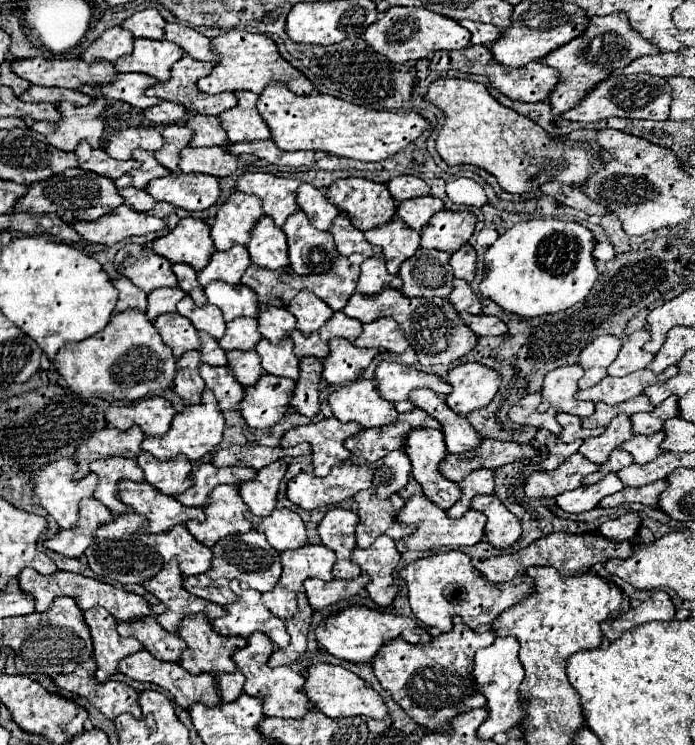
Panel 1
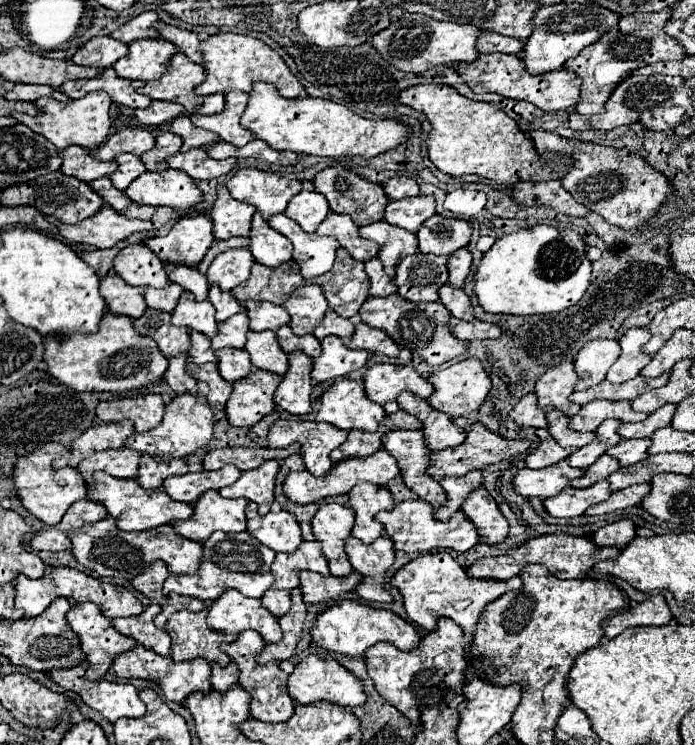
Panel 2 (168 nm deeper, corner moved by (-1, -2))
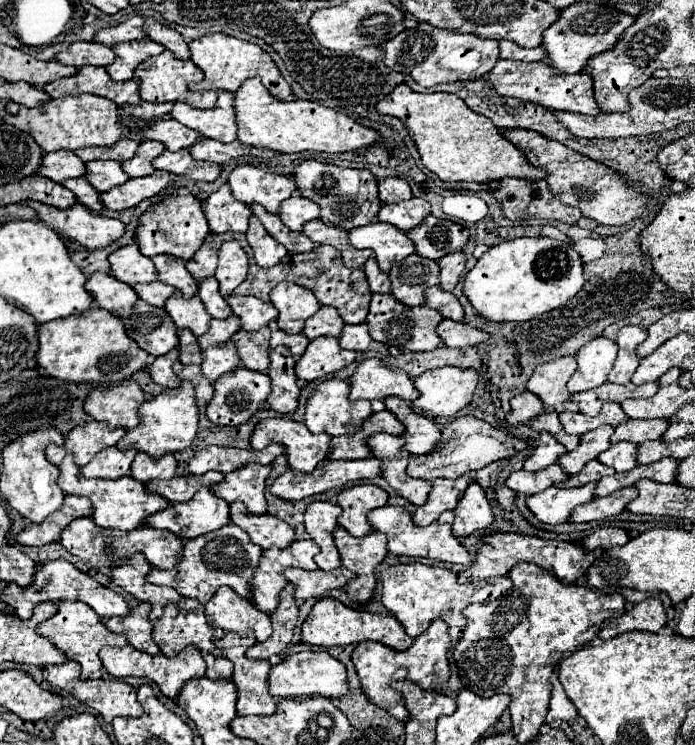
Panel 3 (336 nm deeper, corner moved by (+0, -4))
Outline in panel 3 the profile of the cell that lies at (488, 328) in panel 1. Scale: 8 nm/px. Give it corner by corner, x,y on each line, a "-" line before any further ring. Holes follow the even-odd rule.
443,319
439,323
437,333
447,347
467,347
467,345
477,345
477,343
483,343
489,339
489,335
485,331
469,327
465,323
449,321
449,319

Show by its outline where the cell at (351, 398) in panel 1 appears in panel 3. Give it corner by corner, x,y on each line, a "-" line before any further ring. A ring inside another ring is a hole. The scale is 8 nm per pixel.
327,379
323,383
317,385
317,389
313,391
313,395
307,401
305,407
305,425
309,427
311,433
329,433
329,435
353,435
355,429
363,427
365,419
369,419
369,415
373,415
371,403
369,401
349,401
349,383
343,379

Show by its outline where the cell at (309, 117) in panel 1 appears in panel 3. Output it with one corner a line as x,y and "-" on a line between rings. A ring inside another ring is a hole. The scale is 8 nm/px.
257,77
247,79
241,85
241,91
235,93
235,111
237,111
237,127
239,127
237,139
257,149
273,149
277,153
301,153
301,151
345,153
381,141
379,131
357,123
339,111
323,107
317,101
275,99

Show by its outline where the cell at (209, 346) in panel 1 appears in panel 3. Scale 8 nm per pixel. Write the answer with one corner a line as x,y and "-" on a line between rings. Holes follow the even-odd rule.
183,329
179,335
179,351
181,351
179,361
183,365
203,363
203,353
201,353
201,347
197,343
197,337
189,329

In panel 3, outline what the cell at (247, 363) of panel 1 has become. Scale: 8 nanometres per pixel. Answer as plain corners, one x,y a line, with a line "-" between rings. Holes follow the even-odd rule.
225,343
225,347
209,347
203,351
201,371
207,379
217,381
221,375
235,371
241,365
241,357
237,355
235,343

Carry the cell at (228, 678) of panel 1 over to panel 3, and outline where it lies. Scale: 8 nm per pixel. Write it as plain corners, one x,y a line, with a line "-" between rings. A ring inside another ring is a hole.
205,655
205,663
207,663
207,677
211,681
219,681
219,679
231,679
233,675
233,663
225,657
213,657
213,655

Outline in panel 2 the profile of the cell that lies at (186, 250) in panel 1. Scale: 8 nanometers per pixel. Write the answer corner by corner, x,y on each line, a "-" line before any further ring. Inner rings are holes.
200,213
178,219
164,237
148,239
146,247
154,251
162,261
196,267
204,259
212,241
212,221

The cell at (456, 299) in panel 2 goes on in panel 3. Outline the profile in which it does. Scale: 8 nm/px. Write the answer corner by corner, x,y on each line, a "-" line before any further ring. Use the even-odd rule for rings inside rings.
435,285
435,287
429,287
427,289
427,295
425,297
427,297
425,303
429,307
437,309
445,319
463,321
463,307
461,307
459,299
453,293
449,293
449,291
441,289
439,285

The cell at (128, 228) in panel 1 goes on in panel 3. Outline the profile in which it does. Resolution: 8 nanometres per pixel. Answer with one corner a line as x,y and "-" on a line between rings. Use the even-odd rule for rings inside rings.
29,201
39,219
53,231
67,235
69,239
81,243
85,249
103,249
117,241
125,233
125,223
119,219
95,215
85,205
73,205
69,209
55,209
37,201

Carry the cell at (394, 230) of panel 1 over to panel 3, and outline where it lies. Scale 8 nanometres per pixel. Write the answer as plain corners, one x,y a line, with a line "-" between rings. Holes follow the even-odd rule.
381,221
351,229
349,243
357,249
373,249
383,273
389,273
395,263
415,251
413,241
401,229

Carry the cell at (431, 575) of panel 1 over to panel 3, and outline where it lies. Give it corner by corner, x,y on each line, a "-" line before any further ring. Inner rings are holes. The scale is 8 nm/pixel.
409,563
409,565
393,565
381,571
381,585
383,585
383,605
403,623
405,631
411,637
421,635
433,619
443,619
449,627
459,625
465,627
467,619
463,617
463,609
469,603
483,603
483,601
495,601
503,593
507,593
513,583
509,577
495,577
479,587
471,585
459,585
457,575
445,567
439,565
425,565
425,563

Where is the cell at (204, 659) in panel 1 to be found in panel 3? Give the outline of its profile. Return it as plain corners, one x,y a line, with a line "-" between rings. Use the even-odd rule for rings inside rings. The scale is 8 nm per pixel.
183,599
177,605
169,605
163,613
161,619
157,619
157,623
153,623
153,641
161,647
161,653
167,657
175,657
179,651
183,651
185,647
193,645
203,653
213,653
215,657
221,657
223,653
215,647
215,639
221,639
225,635
225,631
209,627
207,619
205,619
205,605
201,605
195,599

